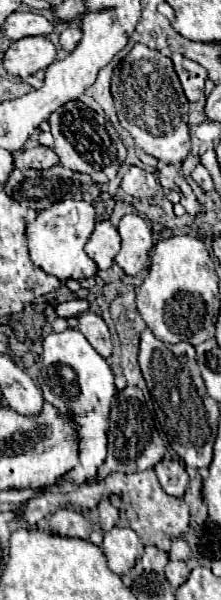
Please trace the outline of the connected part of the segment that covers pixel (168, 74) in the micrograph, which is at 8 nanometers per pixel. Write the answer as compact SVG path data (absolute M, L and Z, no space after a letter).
M143 43L133 45L133 49L129 51L127 57L121 59L121 63L115 67L113 77L111 77L111 95L115 101L115 111L117 117L123 125L125 131L129 131L129 135L135 139L137 147L143 149L147 155L163 161L163 163L181 163L191 145L189 145L189 127L187 127L187 119L189 119L189 101L181 89L179 77L173 69L173 61L159 53L157 49L151 49Z

